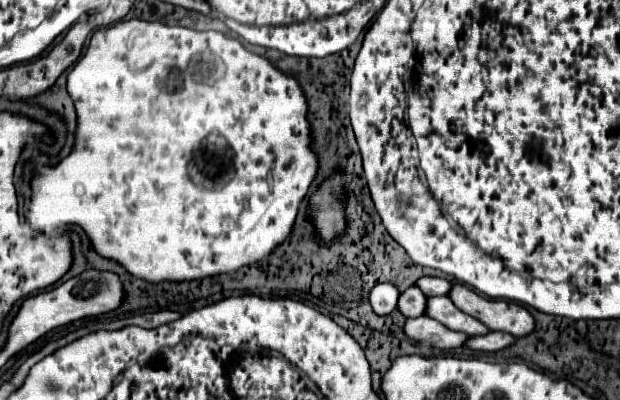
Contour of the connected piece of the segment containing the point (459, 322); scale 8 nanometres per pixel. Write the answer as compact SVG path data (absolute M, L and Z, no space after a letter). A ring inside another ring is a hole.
M437 296L437 298L429 298L429 308L425 312L427 316L435 318L437 322L441 322L443 326L451 328L451 330L461 330L469 336L483 336L489 332L489 328L485 324L481 324L477 318L471 318L469 314L461 312L449 296Z

